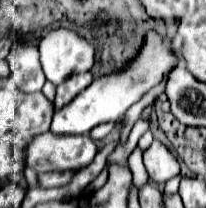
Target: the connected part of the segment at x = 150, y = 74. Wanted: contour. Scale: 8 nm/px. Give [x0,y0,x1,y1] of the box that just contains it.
[50,29,182,135]

